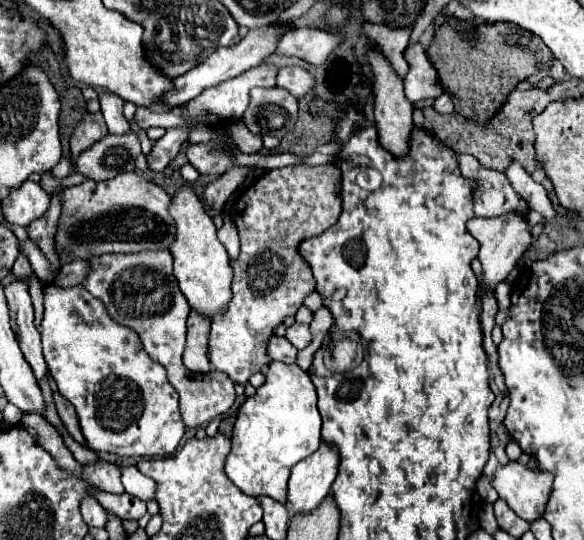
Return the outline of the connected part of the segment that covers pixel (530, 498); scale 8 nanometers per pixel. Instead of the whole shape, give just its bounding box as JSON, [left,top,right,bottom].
[492,461,552,523]

